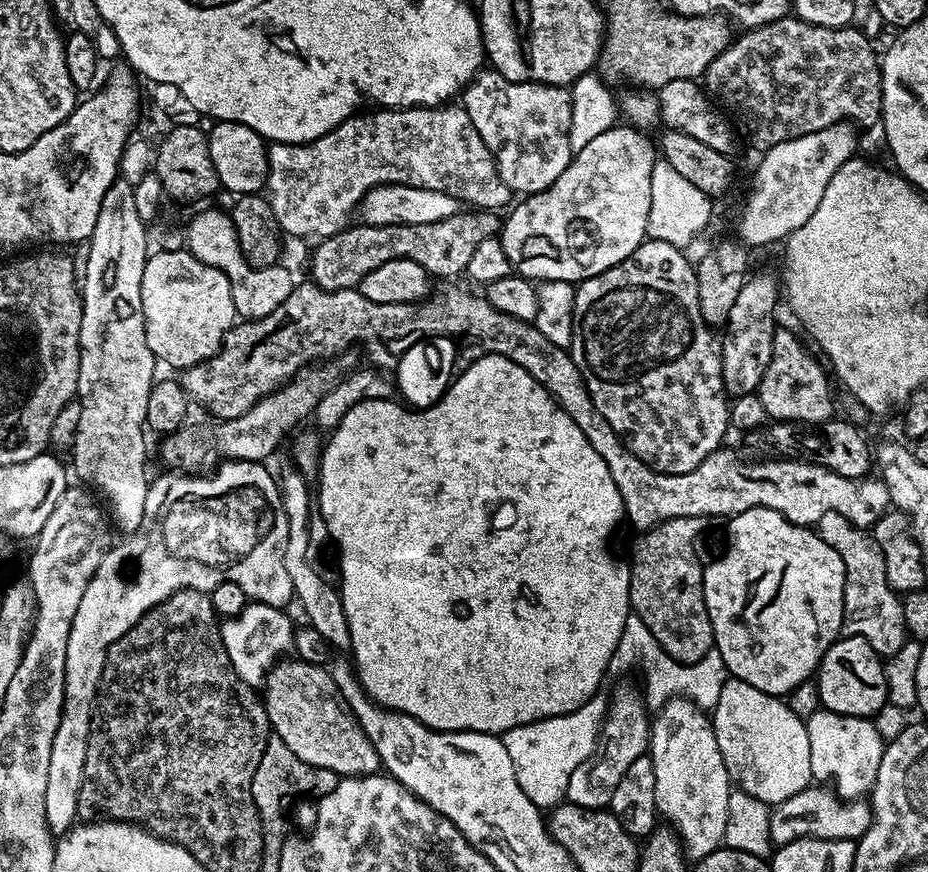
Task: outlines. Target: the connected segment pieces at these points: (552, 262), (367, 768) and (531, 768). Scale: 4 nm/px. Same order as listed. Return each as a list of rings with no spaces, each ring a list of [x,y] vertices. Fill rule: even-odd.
[[[627,127],[611,128],[606,130],[606,134],[598,134],[598,138],[586,142],[582,150],[574,153],[554,186],[533,196],[524,196],[508,220],[506,216],[498,239],[506,250],[506,258],[512,263],[515,275],[533,282],[557,280],[575,286],[581,280],[589,280],[618,266],[618,262],[634,254],[634,250],[644,243],[650,218],[651,172],[658,161],[658,152],[654,144],[644,137],[647,135],[643,131]]]
[[[299,658],[286,659],[273,664],[262,692],[271,731],[282,738],[302,762],[326,767],[339,778],[379,773],[382,765],[378,750],[372,745],[371,735],[365,725],[363,728],[356,721],[355,714],[348,712],[348,700],[340,693],[327,667],[307,664]]]
[[[597,694],[573,712],[514,726],[510,731],[503,733],[506,754],[510,754],[510,762],[514,762],[514,774],[518,778],[518,786],[522,786],[526,798],[530,798],[530,802],[534,802],[537,808],[551,810],[561,803],[567,794],[567,783],[570,782],[574,768],[586,762],[596,751],[596,743],[601,733],[601,721],[606,716],[606,700],[602,697],[603,695]]]

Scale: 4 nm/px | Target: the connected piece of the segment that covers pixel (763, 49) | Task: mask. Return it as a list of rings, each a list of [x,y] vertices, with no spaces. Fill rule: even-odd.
[[[789,14],[772,24],[749,28],[743,34],[745,36],[739,35],[725,52],[710,62],[702,80],[707,91],[728,107],[727,115],[734,121],[739,135],[744,135],[754,147],[767,150],[778,146],[778,142],[786,142],[802,134],[814,134],[835,124],[872,124],[881,119],[881,61],[871,42],[856,26],[823,28]]]

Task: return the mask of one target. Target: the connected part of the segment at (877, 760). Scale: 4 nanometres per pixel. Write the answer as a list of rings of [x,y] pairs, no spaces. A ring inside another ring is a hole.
[[[816,710],[811,717],[807,717],[808,737],[810,738],[810,766],[812,767],[812,780],[816,782],[828,782],[832,780],[831,787],[841,800],[858,800],[867,797],[872,791],[872,785],[876,782],[878,766],[882,762],[885,737],[880,737],[878,729],[872,725],[871,719],[863,716],[843,716],[833,712]]]

